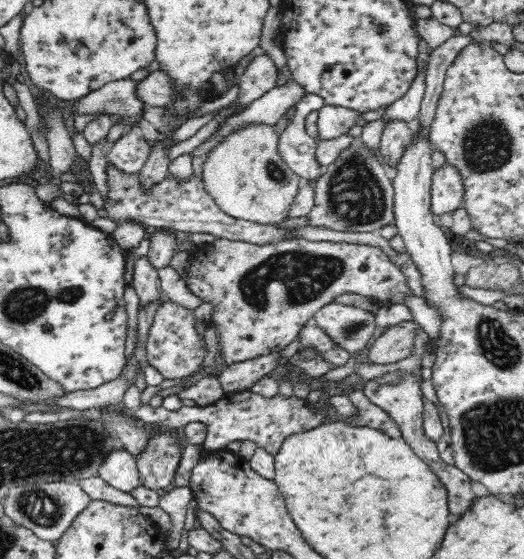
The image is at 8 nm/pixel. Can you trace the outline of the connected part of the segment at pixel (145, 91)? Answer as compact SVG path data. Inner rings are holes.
M160 71L151 72L137 81L133 96L146 106L164 106L172 100L171 83Z

